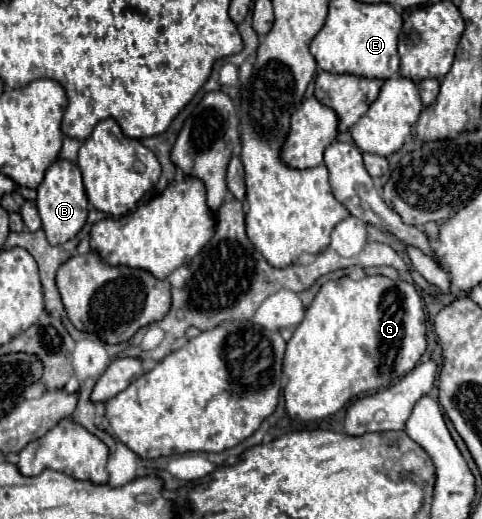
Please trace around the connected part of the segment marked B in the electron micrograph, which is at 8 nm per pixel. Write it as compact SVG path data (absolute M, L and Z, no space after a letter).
M57 159L45 173L43 183L37 187L37 209L43 223L43 231L51 245L63 245L73 239L87 219L87 195L81 183L81 171L75 163Z

